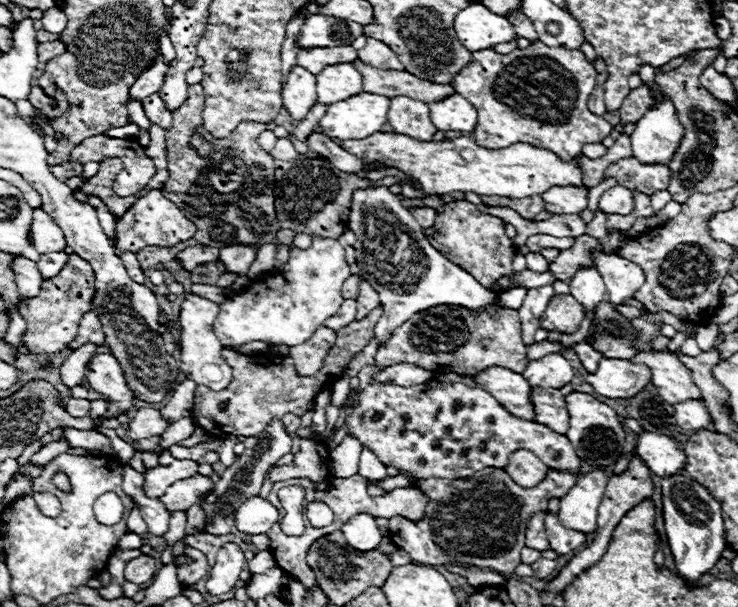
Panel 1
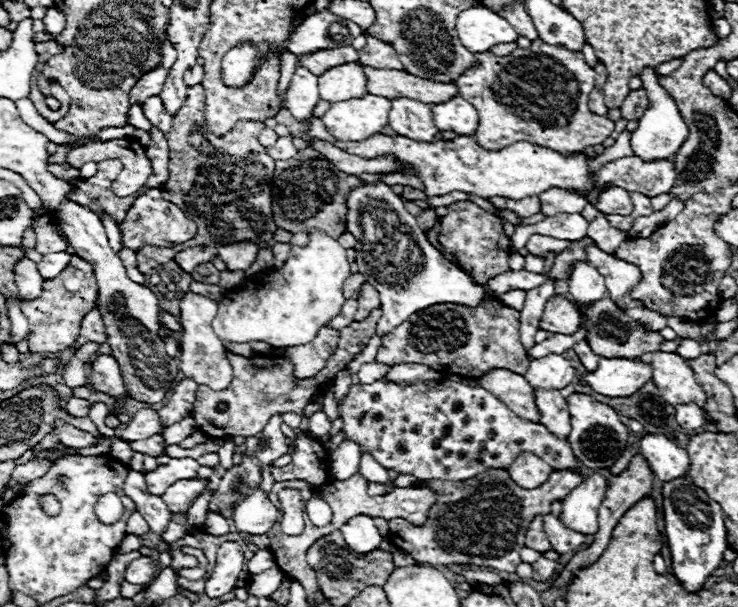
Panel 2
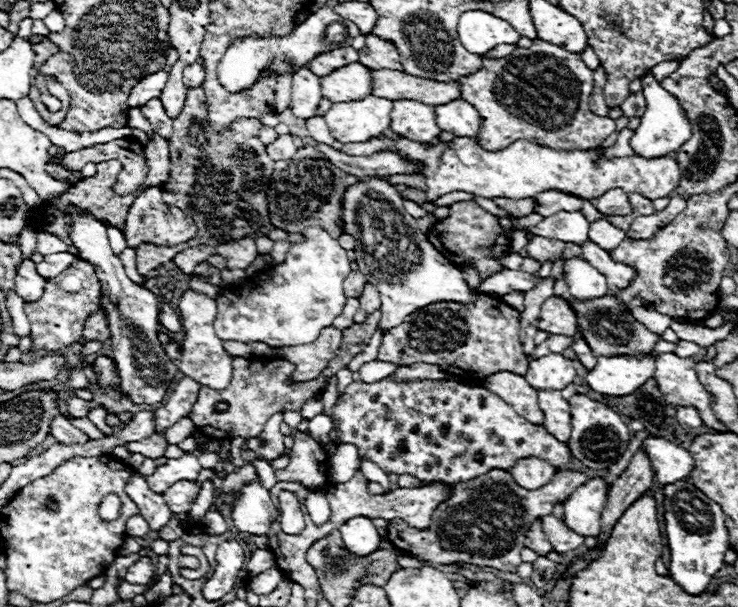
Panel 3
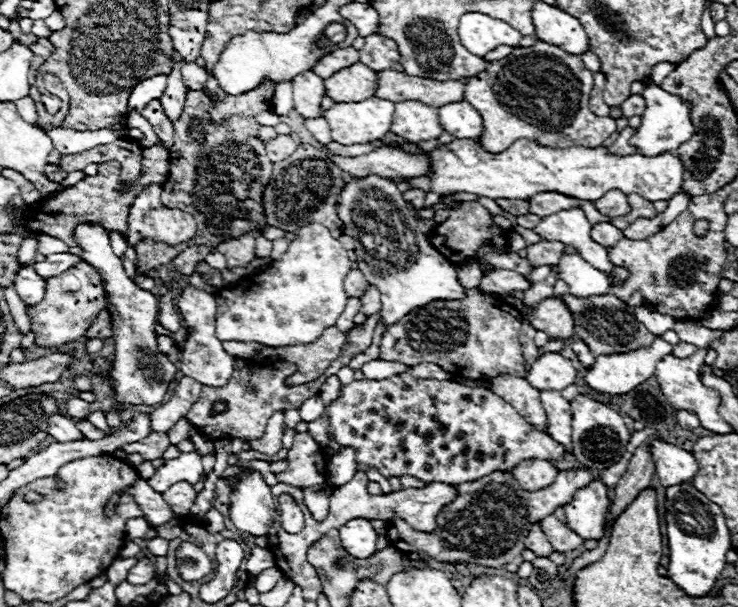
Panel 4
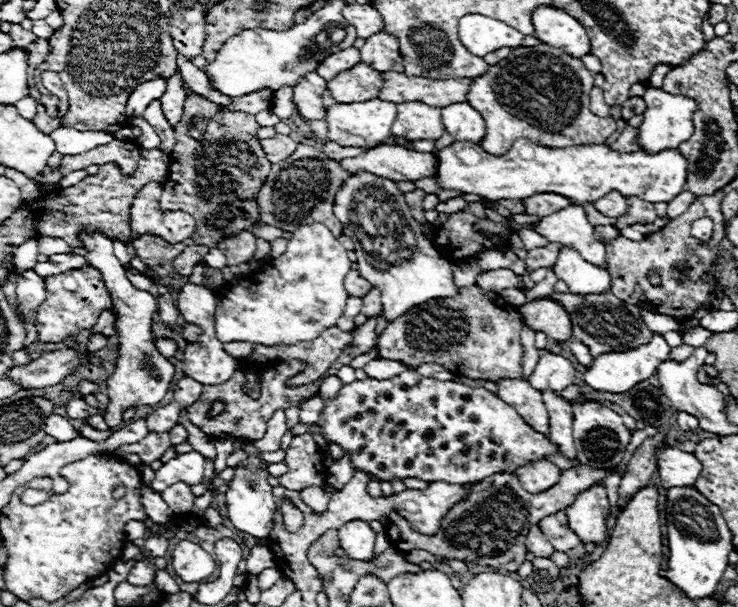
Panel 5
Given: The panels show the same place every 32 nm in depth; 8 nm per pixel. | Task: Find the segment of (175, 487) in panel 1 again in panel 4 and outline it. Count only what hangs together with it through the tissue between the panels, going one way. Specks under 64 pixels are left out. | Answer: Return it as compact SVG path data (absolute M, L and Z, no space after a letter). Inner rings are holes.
M176 482L166 492L162 492L166 504L172 508L174 514L188 514L196 494L198 492L194 490L194 484L188 484L188 482Z

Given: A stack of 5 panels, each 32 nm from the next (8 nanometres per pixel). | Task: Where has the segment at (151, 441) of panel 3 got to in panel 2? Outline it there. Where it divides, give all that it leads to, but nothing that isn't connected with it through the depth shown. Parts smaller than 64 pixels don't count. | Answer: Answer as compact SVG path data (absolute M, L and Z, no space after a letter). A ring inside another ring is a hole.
M150 436L148 440L132 442L132 450L150 454L150 456L160 456L160 454L164 454L164 440L162 440L162 436Z

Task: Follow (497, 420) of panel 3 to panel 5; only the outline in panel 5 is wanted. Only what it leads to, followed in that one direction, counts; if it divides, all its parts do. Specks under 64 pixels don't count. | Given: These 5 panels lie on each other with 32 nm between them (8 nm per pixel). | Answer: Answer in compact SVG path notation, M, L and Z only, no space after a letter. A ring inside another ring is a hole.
M406 370L388 380L366 378L342 386L336 398L324 402L324 410L318 422L322 424L324 436L330 442L336 442L342 446L342 450L352 452L354 468L366 474L372 472L388 482L394 478L402 480L412 476L426 482L466 484L496 472L512 474L524 462L560 454L560 448L548 436L536 432L510 404L486 388L470 388L452 380L442 382L422 378L412 370Z

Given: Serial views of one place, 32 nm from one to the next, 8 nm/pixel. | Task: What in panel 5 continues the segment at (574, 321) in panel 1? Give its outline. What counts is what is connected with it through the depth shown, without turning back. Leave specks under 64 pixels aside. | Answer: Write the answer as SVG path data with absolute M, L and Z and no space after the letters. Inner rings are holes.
M538 300L536 304L524 304L518 308L526 326L536 332L544 332L556 342L566 342L572 336L572 320L562 304L556 300Z

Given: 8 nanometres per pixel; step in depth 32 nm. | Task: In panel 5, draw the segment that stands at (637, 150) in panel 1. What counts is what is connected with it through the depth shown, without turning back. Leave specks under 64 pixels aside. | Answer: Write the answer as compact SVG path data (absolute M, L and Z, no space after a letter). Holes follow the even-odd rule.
M646 86L646 92L642 98L646 102L646 112L638 128L638 144L644 152L662 152L662 150L678 148L682 142L686 142L694 134L692 114L696 110L696 102L692 98L674 96L652 86Z

